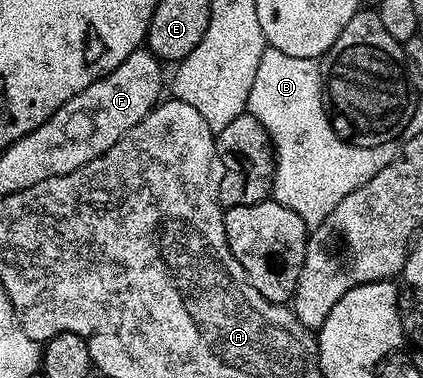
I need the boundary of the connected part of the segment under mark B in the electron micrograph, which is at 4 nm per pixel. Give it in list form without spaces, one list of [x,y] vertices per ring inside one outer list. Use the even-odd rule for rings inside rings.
[[[270,46],[266,47],[263,58],[259,58],[247,112],[267,129],[273,141],[272,199],[287,206],[287,210],[295,210],[309,230],[318,228],[347,194],[371,182],[383,166],[401,153],[400,139],[370,148],[361,148],[348,139],[340,140],[323,99],[320,63],[313,58],[291,57]]]

